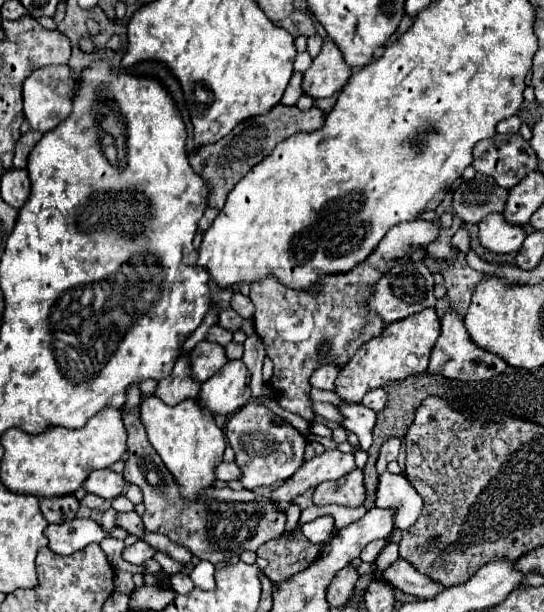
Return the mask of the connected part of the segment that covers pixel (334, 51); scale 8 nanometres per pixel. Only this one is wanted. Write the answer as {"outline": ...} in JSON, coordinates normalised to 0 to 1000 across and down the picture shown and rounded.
{"outline":[[[603,64],[592,74],[588,90],[574,100],[574,109],[559,119],[559,152],[581,158],[607,158],[625,149],[647,123],[647,109],[636,103],[625,77]]]}

